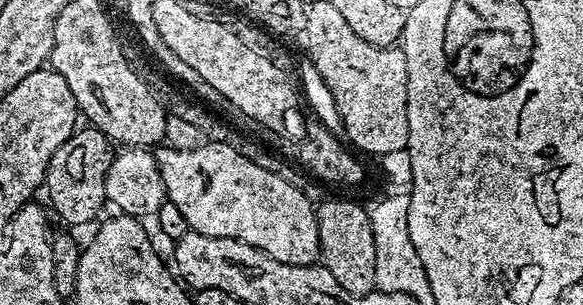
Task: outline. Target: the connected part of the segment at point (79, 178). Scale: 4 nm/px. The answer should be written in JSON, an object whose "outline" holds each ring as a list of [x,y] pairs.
{"outline":[[[85,126],[75,130],[72,137],[56,148],[44,183],[45,189],[50,189],[55,208],[70,222],[86,222],[101,212],[102,205],[107,205],[106,177],[116,155],[116,148],[104,131]]]}

